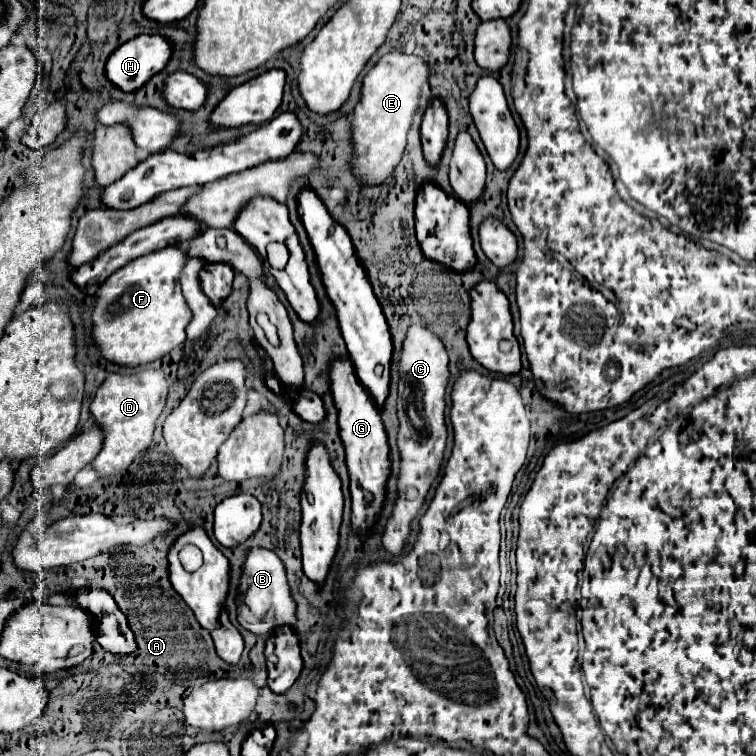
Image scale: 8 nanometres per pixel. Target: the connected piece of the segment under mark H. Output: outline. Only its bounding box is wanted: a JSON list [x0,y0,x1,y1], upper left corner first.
[106,35,172,91]

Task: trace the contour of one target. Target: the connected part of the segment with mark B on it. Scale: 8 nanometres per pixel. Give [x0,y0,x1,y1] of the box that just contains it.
[238,547,296,639]

